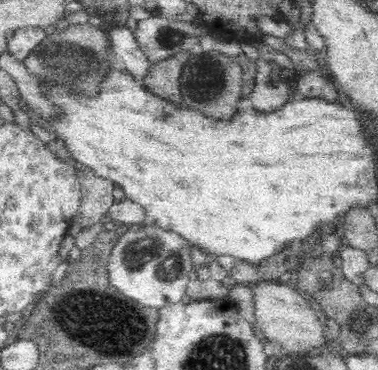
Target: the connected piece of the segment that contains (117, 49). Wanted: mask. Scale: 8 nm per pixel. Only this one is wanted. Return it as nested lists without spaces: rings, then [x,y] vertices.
[[[127,26],[115,27],[108,34],[109,49],[121,57],[125,69],[133,74],[134,79],[143,83],[152,64],[137,43],[133,31]]]

